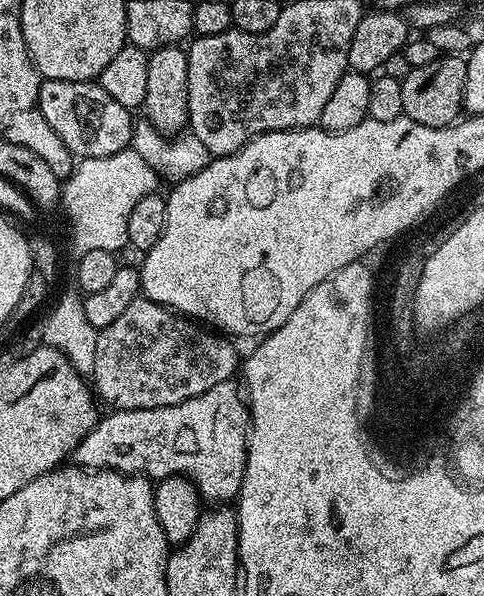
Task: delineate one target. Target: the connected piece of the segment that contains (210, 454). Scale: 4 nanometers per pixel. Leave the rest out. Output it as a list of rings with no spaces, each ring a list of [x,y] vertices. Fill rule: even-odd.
[[[233,380],[227,382],[219,382],[219,386],[211,386],[211,390],[203,390],[203,394],[199,394],[195,398],[187,398],[187,402],[176,404],[175,406],[159,406],[158,408],[148,408],[147,410],[113,410],[108,414],[102,415],[97,421],[97,425],[88,432],[83,438],[83,442],[79,442],[79,446],[73,451],[72,459],[76,461],[80,467],[90,470],[108,470],[110,472],[123,472],[130,476],[144,476],[150,481],[156,482],[165,480],[168,476],[185,476],[196,486],[198,495],[202,501],[208,502],[213,506],[225,506],[230,502],[236,501],[241,495],[241,483],[243,482],[243,474],[245,473],[245,463],[247,462],[247,454],[249,453],[249,430],[251,421],[249,419],[249,405],[246,397],[243,395],[242,389],[236,388]]]

